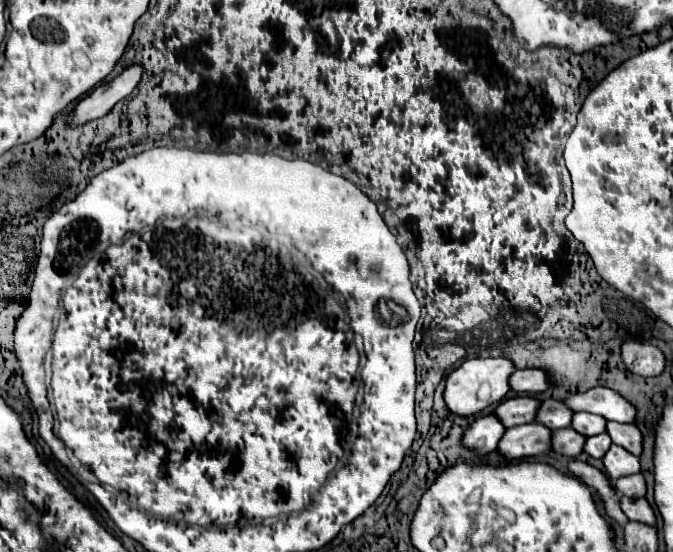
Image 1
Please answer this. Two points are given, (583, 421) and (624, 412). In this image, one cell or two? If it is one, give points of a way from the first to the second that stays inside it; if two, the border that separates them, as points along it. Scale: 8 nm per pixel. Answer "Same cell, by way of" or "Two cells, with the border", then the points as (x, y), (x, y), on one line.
Two cells, with the border (574, 413), (590, 412), (592, 415), (603, 417), (605, 420), (608, 421)

